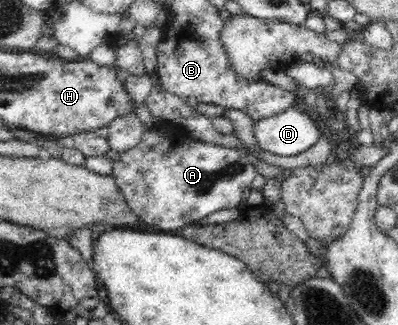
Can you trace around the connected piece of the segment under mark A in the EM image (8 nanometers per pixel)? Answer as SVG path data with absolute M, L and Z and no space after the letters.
M126 72L121 80L128 90L129 97L132 97L133 106L137 107L136 114L141 119L145 133L141 135L141 141L133 149L119 153L119 160L112 161L111 175L113 175L133 213L140 217L140 221L143 221L145 225L160 229L161 232L178 233L179 227L199 223L199 219L204 221L207 215L211 215L215 211L243 207L246 200L243 199L241 193L245 189L251 189L251 182L257 175L255 165L247 160L247 156L235 148L199 141L189 136L185 129L176 124L151 117L145 104L146 96L150 94L153 87L150 74L131 75Z

